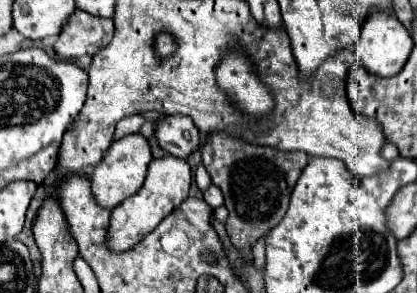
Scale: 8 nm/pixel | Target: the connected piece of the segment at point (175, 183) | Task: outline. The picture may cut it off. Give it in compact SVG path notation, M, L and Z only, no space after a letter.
M167 155L161 159L153 159L149 163L149 171L145 177L143 187L125 199L119 207L111 211L109 221L109 233L105 237L105 243L111 251L129 251L133 249L147 233L151 233L175 207L181 205L181 201L187 199L191 185L191 167L185 159Z

